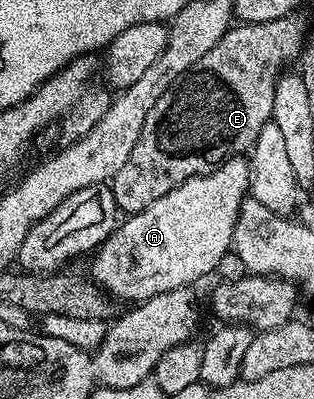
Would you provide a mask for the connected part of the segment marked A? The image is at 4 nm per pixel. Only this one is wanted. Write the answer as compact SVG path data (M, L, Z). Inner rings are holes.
M247 158L228 159L209 175L195 175L178 189L170 189L166 197L158 197L154 205L131 216L117 226L104 243L94 252L91 278L117 300L129 299L129 304L139 305L158 293L187 288L208 273L213 274L220 259L231 250L233 231L236 228L240 207L250 191L250 163Z

